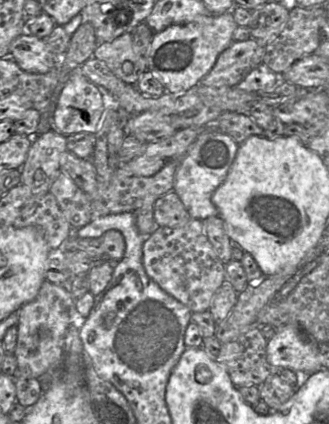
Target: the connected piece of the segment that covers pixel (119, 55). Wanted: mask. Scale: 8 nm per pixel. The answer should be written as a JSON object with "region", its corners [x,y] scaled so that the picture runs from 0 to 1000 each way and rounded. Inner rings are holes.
{"region":[[[426,54],[347,97],[298,106],[283,120],[280,134],[319,153],[356,184],[383,198],[413,200],[422,184],[447,165],[447,142],[465,78],[444,54]],[[377,146],[404,151],[398,175],[383,175],[374,167],[371,153]]]}

